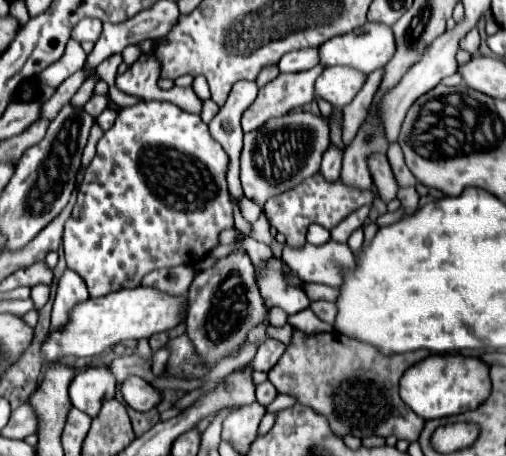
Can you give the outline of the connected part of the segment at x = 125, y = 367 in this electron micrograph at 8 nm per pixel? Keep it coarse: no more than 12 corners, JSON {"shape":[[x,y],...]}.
{"shape":[[123,354],[109,364],[117,384],[129,374],[153,380],[151,360]]}

